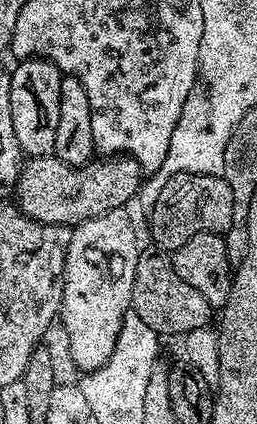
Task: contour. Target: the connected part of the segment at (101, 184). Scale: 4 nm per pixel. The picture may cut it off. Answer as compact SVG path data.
M55 155L51 157L28 157L22 165L22 182L24 181L24 198L18 201L24 216L41 221L47 225L66 225L75 227L91 217L103 213L120 211L124 204L141 192L142 170L138 162L130 155L108 155L99 161L93 159L87 165L68 165L59 161Z

